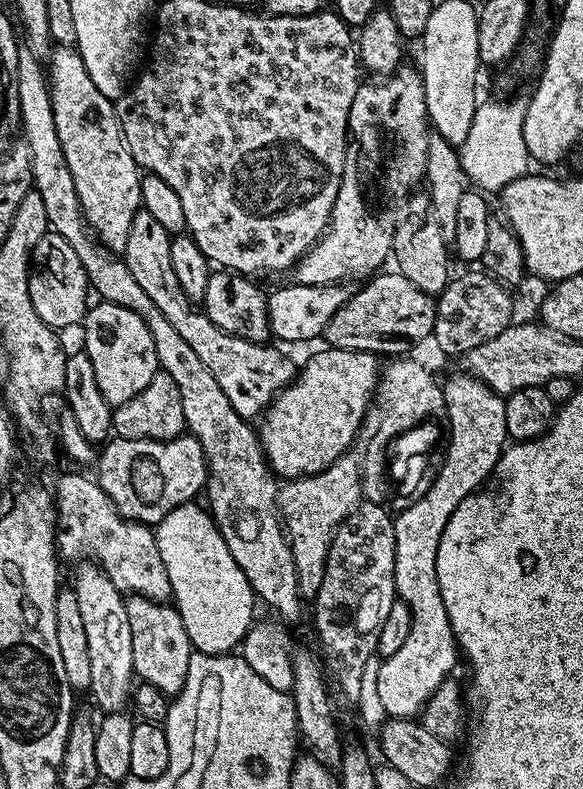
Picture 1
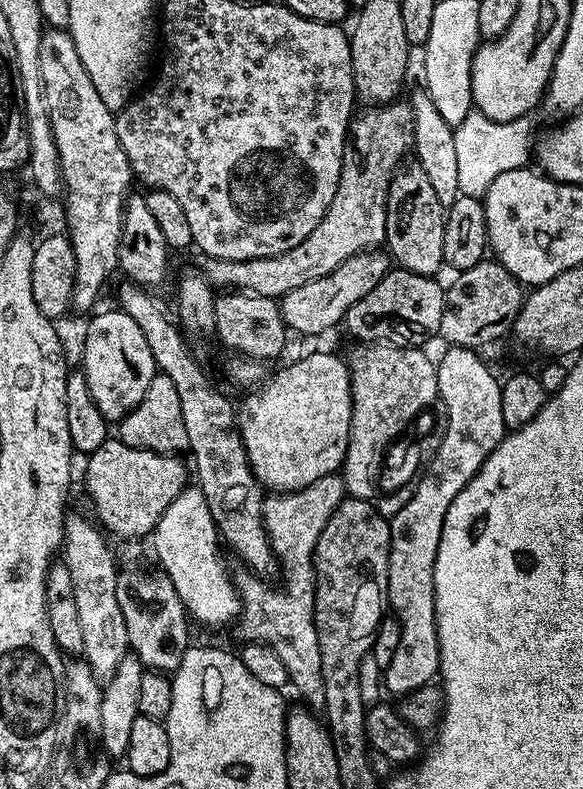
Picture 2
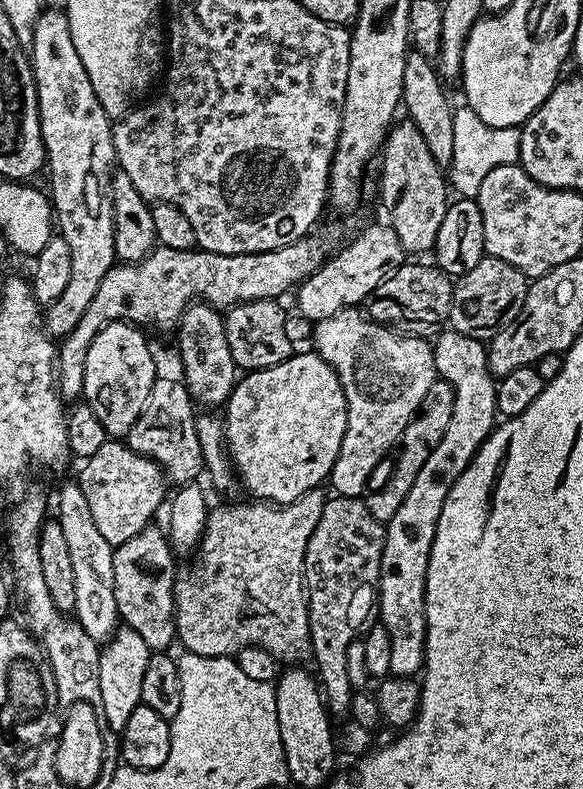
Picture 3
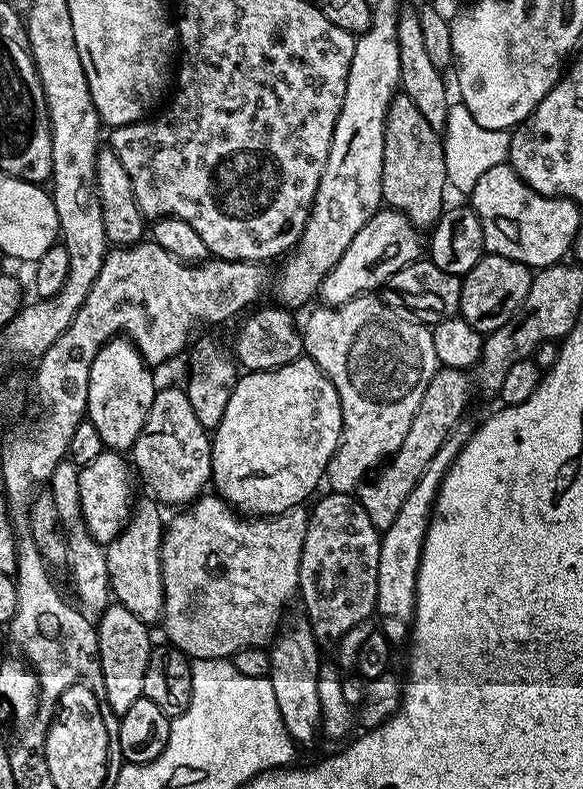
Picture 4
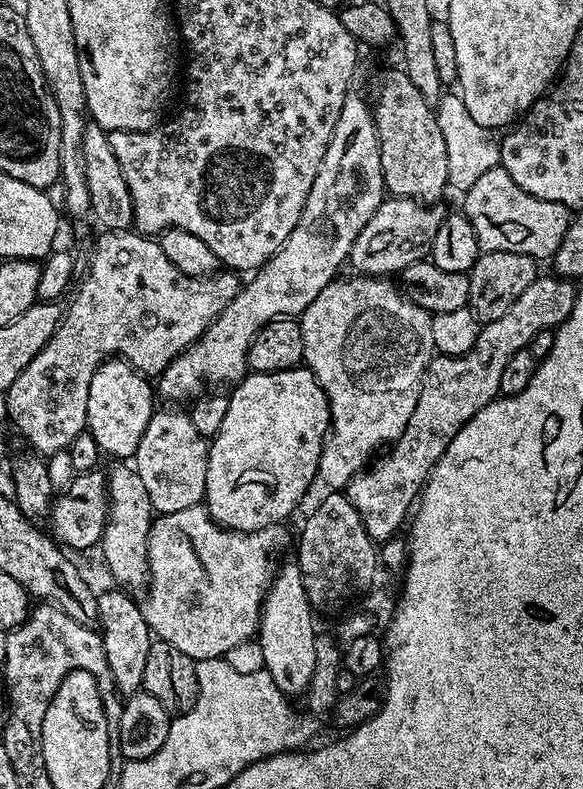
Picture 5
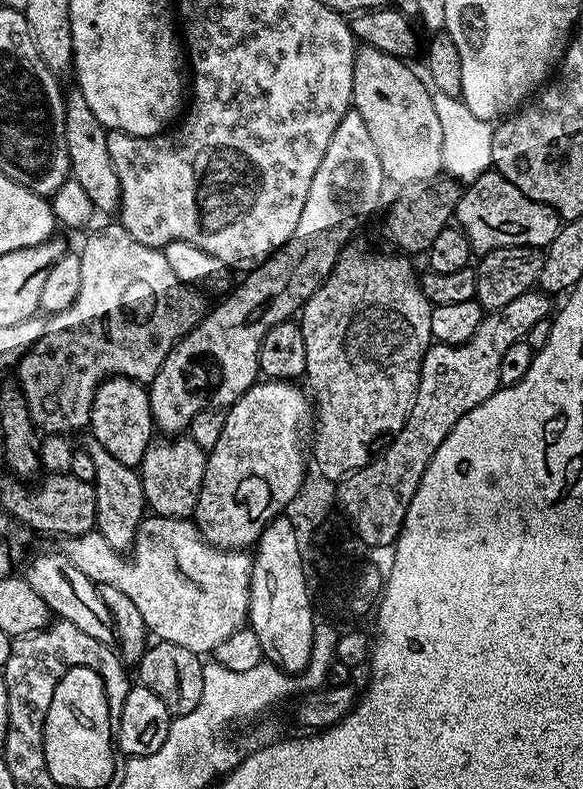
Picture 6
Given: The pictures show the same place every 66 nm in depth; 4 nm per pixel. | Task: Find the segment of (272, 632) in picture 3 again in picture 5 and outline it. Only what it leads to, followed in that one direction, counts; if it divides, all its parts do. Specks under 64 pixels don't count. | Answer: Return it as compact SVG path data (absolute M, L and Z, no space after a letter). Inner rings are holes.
M203 503L190 506L186 510L174 510L174 514L160 514L153 519L152 533L148 539L148 570L150 573L150 587L147 589L148 597L142 600L144 617L148 627L152 629L153 637L157 640L170 642L170 646L178 646L182 654L186 654L194 661L219 660L238 642L246 642L257 635L260 627L260 612L264 608L264 596L272 584L272 577L276 575L278 561L281 559L280 551L288 544L288 532L283 523L271 524L257 532L232 532L229 528L222 528L212 520L207 507Z

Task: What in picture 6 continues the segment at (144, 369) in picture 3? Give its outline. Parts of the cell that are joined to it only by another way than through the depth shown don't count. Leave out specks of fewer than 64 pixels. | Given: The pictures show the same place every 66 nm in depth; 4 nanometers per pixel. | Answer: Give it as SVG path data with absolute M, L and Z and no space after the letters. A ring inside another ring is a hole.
M114 376L97 386L92 403L92 419L90 421L90 435L102 442L106 450L118 462L136 468L144 461L148 445L153 443L154 425L150 398L147 387L139 384L137 380L127 380L125 376Z

